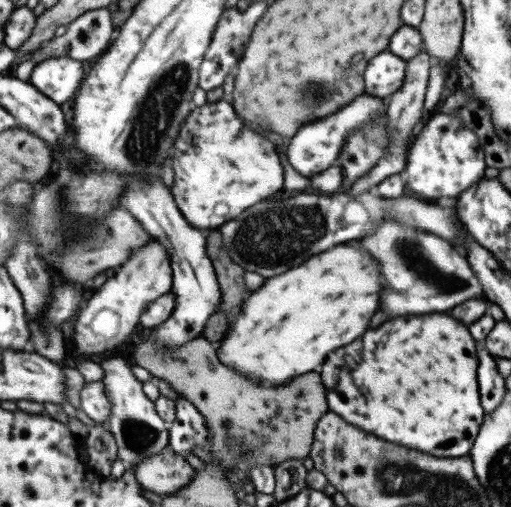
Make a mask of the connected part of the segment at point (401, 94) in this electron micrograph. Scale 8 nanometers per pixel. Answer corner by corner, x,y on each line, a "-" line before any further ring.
422,50
419,56
413,58
413,60
407,60
408,62
408,75
406,76
406,83
395,94
389,97
391,104
388,108
389,112
389,138
391,138
391,146
389,146
389,154
385,156
385,160
381,160
381,164
377,168
371,170
371,174
367,174
365,178
359,178
353,186
345,186
341,193
352,194
353,196
359,196
363,193
369,193
369,188
378,186
385,178
393,176
393,174
399,174
405,170
407,166
407,146
411,142
411,133
415,126
420,127
420,123
425,119
426,112
423,108
425,104
425,94
427,94
427,84
429,84
429,70
431,70
431,55

